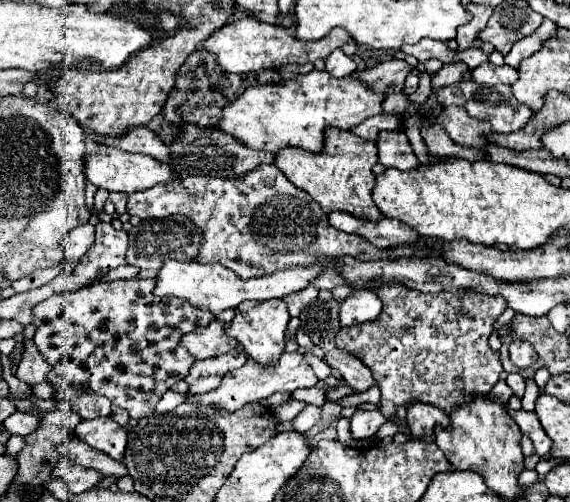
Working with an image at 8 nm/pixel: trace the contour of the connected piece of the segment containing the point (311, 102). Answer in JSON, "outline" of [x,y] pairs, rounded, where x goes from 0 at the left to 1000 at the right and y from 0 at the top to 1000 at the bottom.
{"outline":[[[549,137],[539,149],[518,153],[518,161],[496,161],[493,169],[447,169],[423,193],[391,217],[384,257],[423,277],[440,297],[493,301],[500,293],[528,293],[549,305],[567,301],[567,265],[574,253],[616,257],[658,225],[672,225],[668,205],[675,193],[651,185],[637,161],[623,153],[581,153],[574,141]]]}

